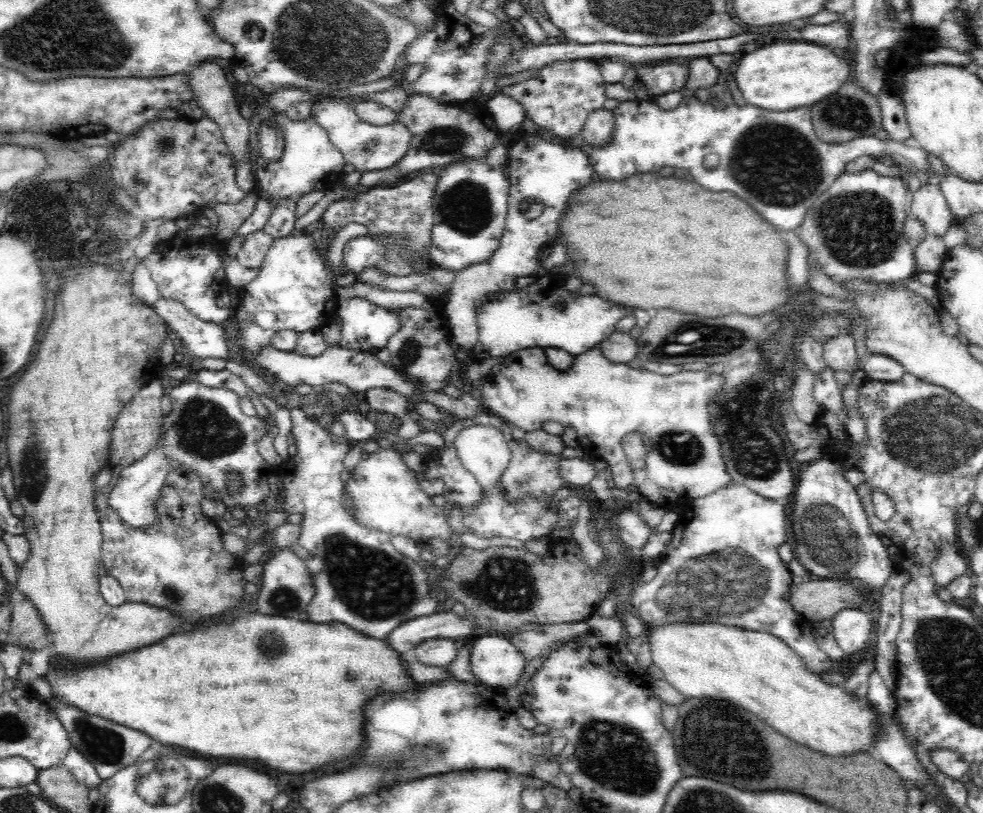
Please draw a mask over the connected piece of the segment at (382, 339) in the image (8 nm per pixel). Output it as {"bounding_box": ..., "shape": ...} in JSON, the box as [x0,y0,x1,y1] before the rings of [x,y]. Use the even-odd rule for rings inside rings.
{"bounding_box":[332,298,402,355],"shape":[[[348,298],[337,304],[336,309],[332,312],[339,318],[341,324],[341,345],[350,350],[359,350],[376,355],[381,347],[388,344],[388,340],[398,334],[402,328],[402,315],[382,306],[376,306],[366,300],[366,298]]]}

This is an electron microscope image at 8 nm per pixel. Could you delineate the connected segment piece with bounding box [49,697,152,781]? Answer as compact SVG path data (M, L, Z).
M53 697L49 700L54 705L58 719L66 727L73 746L84 755L90 764L93 764L100 781L109 780L118 770L134 764L142 756L142 753L148 750L150 742L152 742L152 739L143 732L127 726L120 726L120 724L112 724L108 720L100 720L98 716L90 716L90 714L59 702Z

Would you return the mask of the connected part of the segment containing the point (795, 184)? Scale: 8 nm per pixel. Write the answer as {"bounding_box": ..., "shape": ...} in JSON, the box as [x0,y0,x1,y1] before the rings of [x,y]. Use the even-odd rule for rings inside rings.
{"bounding_box":[578,95,928,232],"shape":[[[687,95],[685,96],[682,103],[672,111],[662,111],[658,105],[654,102],[654,100],[650,101],[638,101],[636,102],[621,102],[613,112],[616,128],[614,128],[614,132],[612,132],[612,138],[610,138],[610,142],[606,144],[606,146],[602,146],[602,148],[592,148],[585,144],[585,141],[580,140],[578,145],[580,145],[583,152],[588,156],[589,162],[591,163],[591,167],[594,170],[594,175],[600,179],[612,179],[612,180],[622,180],[627,176],[630,176],[634,173],[649,173],[649,172],[658,172],[660,169],[664,167],[670,167],[673,169],[684,169],[687,174],[692,176],[692,180],[696,182],[696,184],[700,184],[700,186],[704,186],[704,188],[708,188],[708,190],[712,190],[712,192],[732,192],[734,196],[738,196],[740,200],[744,200],[746,204],[750,204],[770,226],[773,226],[777,232],[790,232],[790,230],[794,230],[805,217],[806,211],[814,204],[814,201],[822,194],[822,192],[826,192],[827,188],[830,188],[830,185],[844,172],[846,171],[848,164],[856,161],[861,156],[866,155],[874,155],[880,157],[880,161],[884,155],[891,156],[894,160],[894,164],[899,164],[903,168],[907,168],[910,165],[915,166],[917,169],[923,170],[925,172],[928,169],[928,163],[926,163],[926,151],[922,148],[910,148],[906,144],[895,141],[892,139],[891,141],[882,141],[876,139],[874,136],[861,136],[855,138],[854,140],[850,140],[850,142],[846,142],[844,144],[828,144],[825,141],[818,140],[816,136],[814,136],[813,126],[812,126],[812,118],[810,118],[810,106],[800,107],[798,110],[792,110],[792,112],[770,112],[769,110],[756,108],[754,106],[750,106],[749,104],[738,105],[734,104],[731,106],[726,106],[721,101],[710,100],[705,104],[701,105],[698,100],[696,100],[693,96]],[[710,152],[714,152],[714,154],[718,154],[720,156],[720,164],[714,168],[714,170],[704,170],[704,166],[702,166],[702,160],[710,154]]]}

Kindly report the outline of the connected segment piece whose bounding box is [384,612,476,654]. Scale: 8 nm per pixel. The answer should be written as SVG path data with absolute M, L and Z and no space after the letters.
M434 612L430 616L403 622L384 638L384 642L394 652L404 654L424 640L449 639L456 642L454 638L468 636L474 626L473 618L458 618L454 614Z

